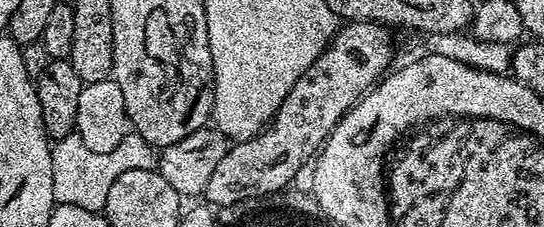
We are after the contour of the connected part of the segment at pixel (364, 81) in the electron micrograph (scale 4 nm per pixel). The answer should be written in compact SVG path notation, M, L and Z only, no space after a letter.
M371 20L344 23L324 52L315 59L313 66L309 66L309 70L305 70L305 74L301 74L301 78L293 82L293 90L285 94L285 102L281 102L271 123L256 136L232 143L228 147L224 157L214 167L209 182L205 182L202 199L218 209L230 204L253 202L258 196L267 198L272 193L287 188L294 181L291 179L303 167L306 169L312 163L313 157L322 148L339 119L392 67L391 36L387 32L390 31L384 25L374 24Z

